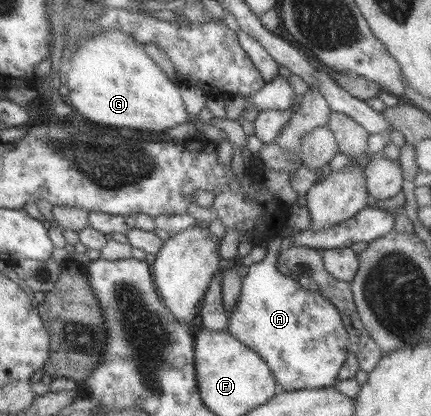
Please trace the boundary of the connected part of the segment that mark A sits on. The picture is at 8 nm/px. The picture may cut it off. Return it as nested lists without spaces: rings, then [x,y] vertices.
[[[280,237],[267,241],[264,243],[266,248],[264,258],[259,262],[252,263],[251,269],[242,278],[242,289],[237,306],[228,314],[227,332],[263,359],[274,376],[277,393],[331,387],[342,362],[346,359],[349,343],[339,313],[321,293],[305,291],[305,289],[301,289],[298,281],[293,281],[290,276],[287,277],[277,271],[275,267],[277,252],[279,249],[289,246],[290,242]]]

